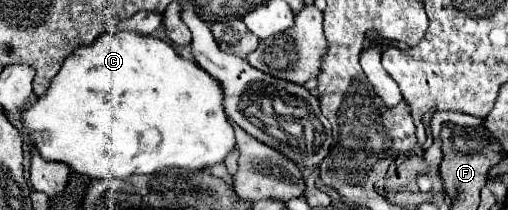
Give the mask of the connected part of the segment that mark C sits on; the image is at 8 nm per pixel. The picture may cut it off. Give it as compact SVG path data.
M104 31L94 43L76 47L76 51L72 55L68 55L68 59L64 59L62 69L52 79L48 91L22 111L22 123L24 123L26 131L30 133L30 143L38 149L38 153L42 155L44 161L68 163L72 171L86 175L90 179L128 179L132 175L154 173L156 169L162 169L162 167L194 171L194 169L206 169L218 161L224 161L226 155L236 147L236 143L234 143L234 129L228 123L222 103L224 103L224 97L220 91L220 83L216 83L216 79L212 79L212 75L208 75L202 67L180 57L166 41L156 39L152 35L142 35L136 31L116 31L116 33Z

